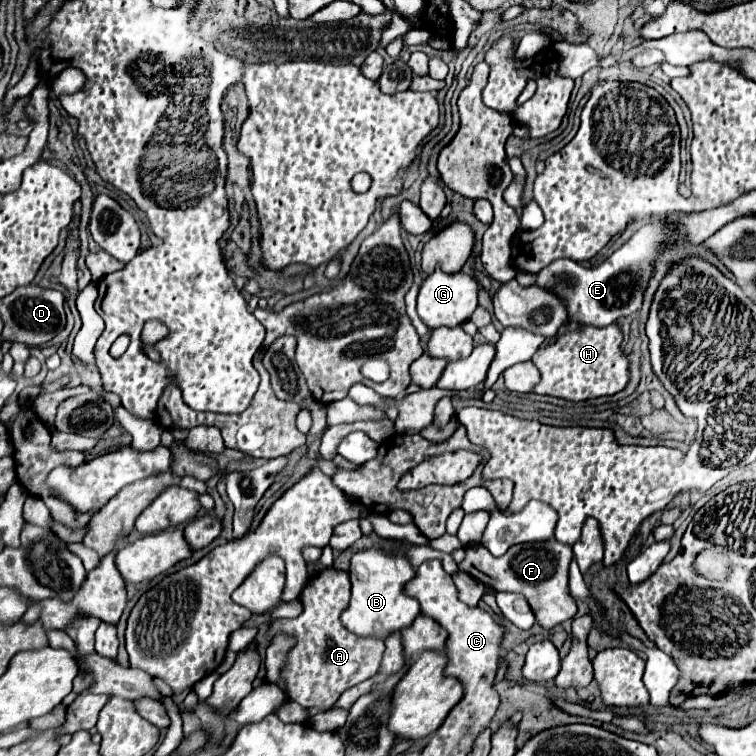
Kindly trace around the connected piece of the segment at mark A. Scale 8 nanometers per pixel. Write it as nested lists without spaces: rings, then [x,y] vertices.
[[[334,566],[324,568],[320,574],[308,580],[306,588],[300,594],[300,602],[304,606],[302,614],[298,618],[284,618],[284,620],[272,620],[268,628],[268,640],[272,642],[276,634],[286,634],[296,640],[296,644],[286,654],[286,664],[280,672],[282,680],[286,682],[286,696],[292,702],[298,702],[302,708],[332,708],[342,692],[346,688],[356,686],[358,682],[370,678],[376,674],[382,654],[384,654],[384,642],[382,640],[366,640],[360,636],[354,636],[352,632],[346,632],[340,624],[340,612],[346,608],[350,598],[350,578],[344,570],[336,570]]]

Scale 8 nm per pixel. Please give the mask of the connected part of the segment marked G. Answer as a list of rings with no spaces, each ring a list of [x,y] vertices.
[[[434,272],[420,286],[418,316],[430,330],[440,326],[462,326],[466,320],[470,320],[476,306],[478,306],[478,282],[468,274]]]

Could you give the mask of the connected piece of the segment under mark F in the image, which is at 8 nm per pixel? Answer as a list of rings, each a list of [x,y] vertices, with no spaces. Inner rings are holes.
[[[476,510],[464,516],[458,530],[458,540],[462,542],[462,546],[468,548],[466,548],[466,558],[458,564],[460,570],[466,570],[478,580],[492,584],[494,590],[524,594],[542,628],[554,628],[556,624],[574,618],[576,600],[568,594],[568,564],[572,560],[572,548],[566,544],[558,544],[556,540],[528,542],[528,544],[516,544],[504,556],[496,558],[480,544],[488,520],[490,520],[490,512],[486,510]]]

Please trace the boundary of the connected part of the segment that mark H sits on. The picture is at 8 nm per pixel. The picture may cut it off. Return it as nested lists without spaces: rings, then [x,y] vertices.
[[[614,324],[606,328],[578,328],[540,346],[532,356],[532,362],[542,372],[542,380],[534,392],[574,402],[620,392],[628,384],[628,358],[620,350],[620,342],[622,332]]]

